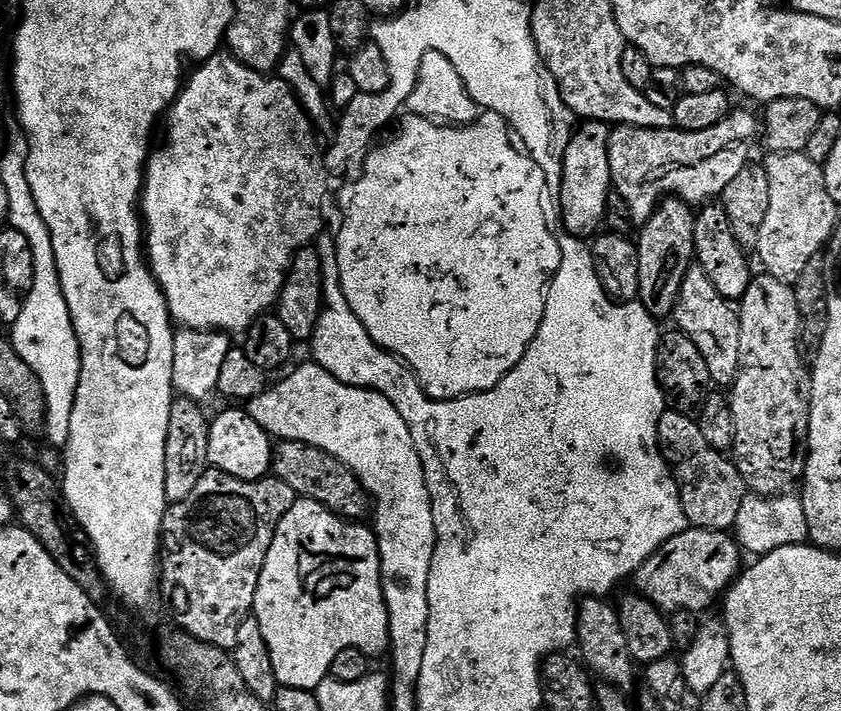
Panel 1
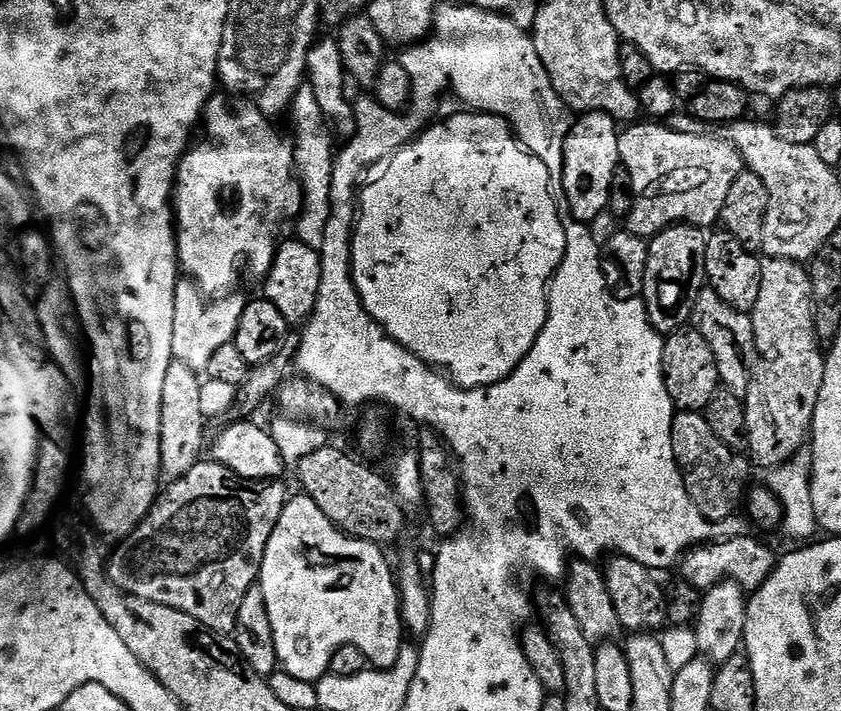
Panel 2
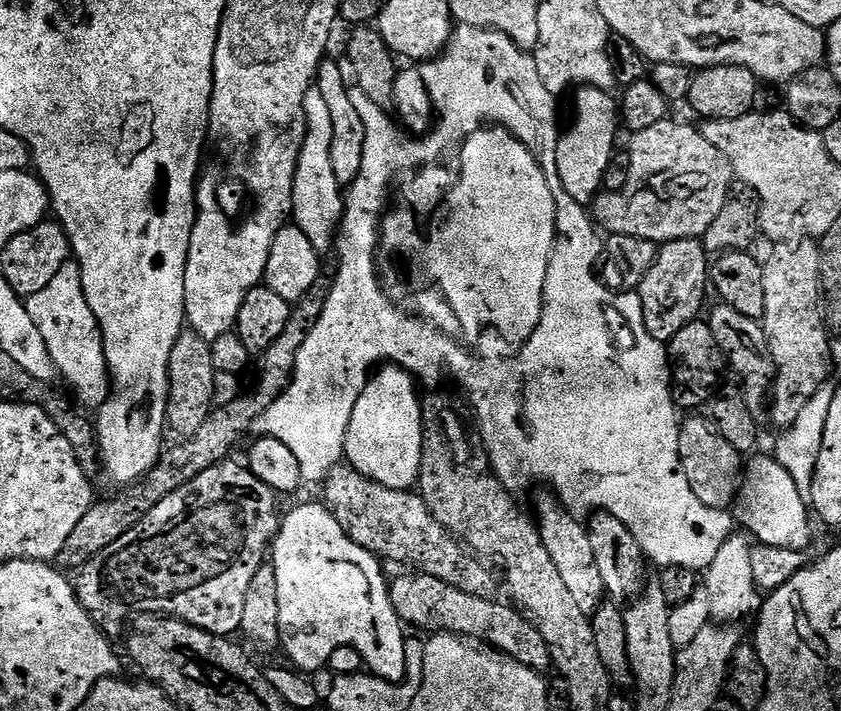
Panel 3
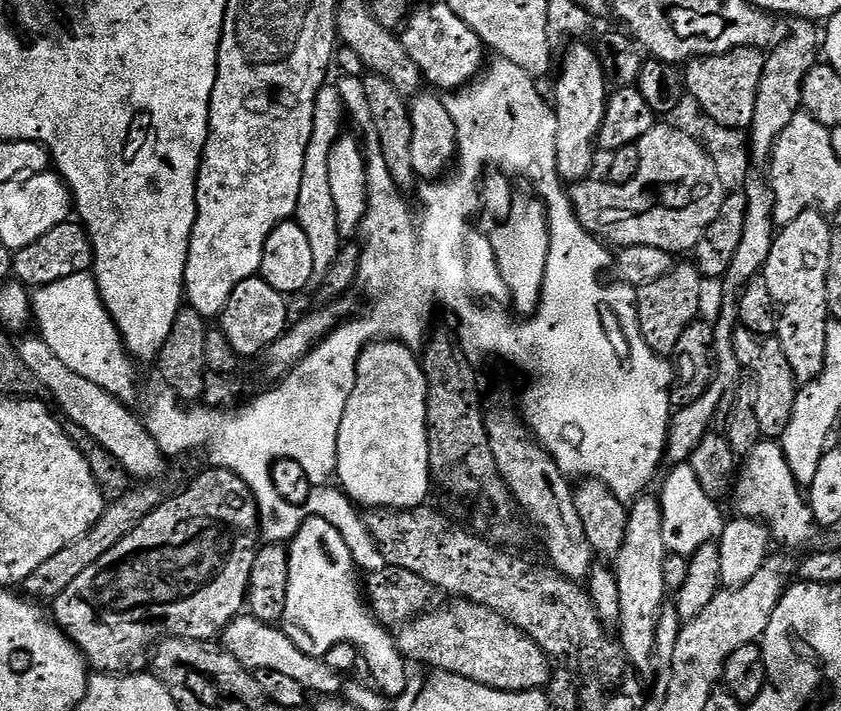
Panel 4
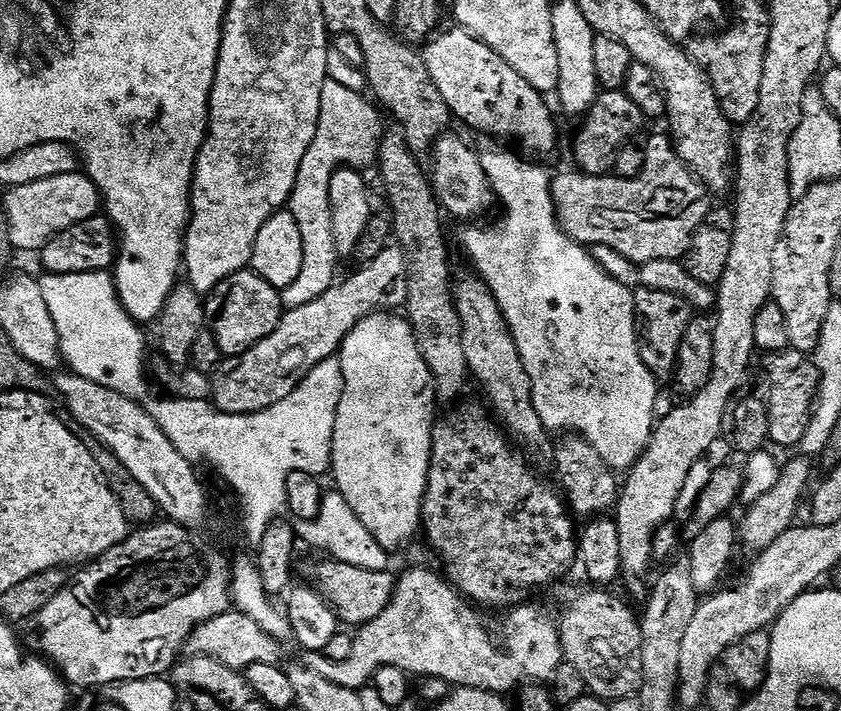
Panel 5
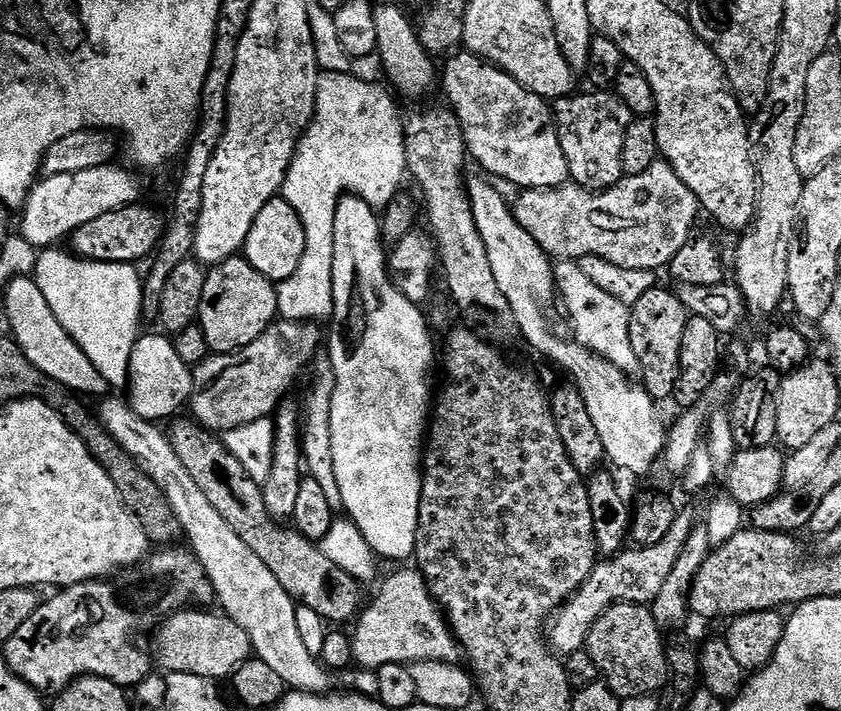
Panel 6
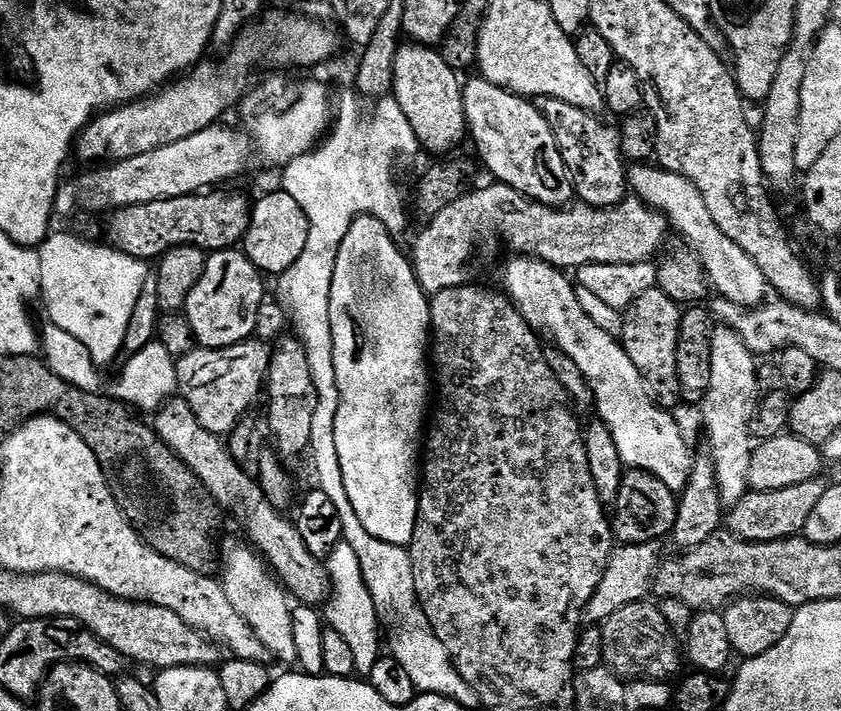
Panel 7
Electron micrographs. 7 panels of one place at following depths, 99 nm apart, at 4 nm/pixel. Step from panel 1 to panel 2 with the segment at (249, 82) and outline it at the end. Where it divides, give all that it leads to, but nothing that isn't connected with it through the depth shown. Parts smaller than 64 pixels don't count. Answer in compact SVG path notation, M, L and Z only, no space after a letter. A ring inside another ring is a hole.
M213 95L205 108L202 117L202 129L204 128L204 137L197 139L184 153L183 160L176 172L176 191L174 193L174 222L178 227L178 251L180 254L180 267L195 283L200 285L201 291L209 298L219 298L237 291L240 284L240 275L248 271L252 276L267 277L272 269L272 263L276 258L278 245L281 243L282 235L280 231L284 228L284 223L295 221L304 208L304 185L298 175L296 167L296 149L293 141L288 140L275 128L273 121L265 115L260 107L255 103L244 102L248 104L235 104L227 95Z

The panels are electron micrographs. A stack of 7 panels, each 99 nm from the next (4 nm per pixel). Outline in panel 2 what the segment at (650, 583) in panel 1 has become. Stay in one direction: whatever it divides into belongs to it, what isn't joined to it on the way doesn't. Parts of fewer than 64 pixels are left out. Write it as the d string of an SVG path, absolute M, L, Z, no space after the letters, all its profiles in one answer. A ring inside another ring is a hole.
M747 534L732 539L719 539L685 552L678 564L682 580L699 590L711 590L719 584L731 582L743 588L745 593L755 594L772 577L778 565L778 556L753 536Z

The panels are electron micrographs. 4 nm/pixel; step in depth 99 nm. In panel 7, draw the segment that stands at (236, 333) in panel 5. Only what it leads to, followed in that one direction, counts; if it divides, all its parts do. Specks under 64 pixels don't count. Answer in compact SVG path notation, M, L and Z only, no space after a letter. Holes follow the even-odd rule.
M240 250L213 252L204 261L202 278L190 290L183 313L188 317L190 330L194 330L197 345L202 348L229 348L253 339L256 323L260 320L260 307L264 304L265 277L248 261Z

